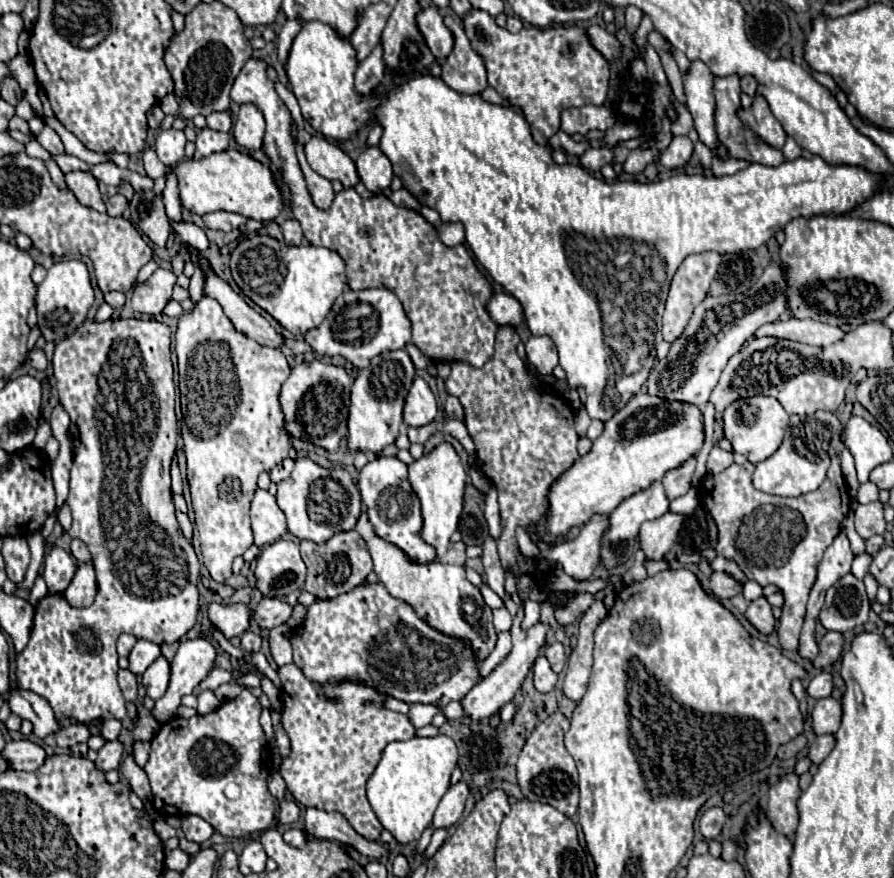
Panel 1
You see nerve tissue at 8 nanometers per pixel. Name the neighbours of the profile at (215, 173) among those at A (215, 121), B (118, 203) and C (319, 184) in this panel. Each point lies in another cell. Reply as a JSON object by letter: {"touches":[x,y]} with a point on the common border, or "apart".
{"A":"apart","B":"apart","C":"apart"}

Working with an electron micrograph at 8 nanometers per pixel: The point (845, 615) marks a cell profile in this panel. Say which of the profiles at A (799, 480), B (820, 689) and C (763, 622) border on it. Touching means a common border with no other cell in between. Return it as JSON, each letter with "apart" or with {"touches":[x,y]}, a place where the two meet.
{"A":"apart","B":"apart","C":"apart"}

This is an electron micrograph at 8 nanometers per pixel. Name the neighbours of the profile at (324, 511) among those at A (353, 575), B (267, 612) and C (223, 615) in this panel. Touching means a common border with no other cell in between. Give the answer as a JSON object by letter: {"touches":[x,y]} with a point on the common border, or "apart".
{"A":{"touches":[328,538]},"B":"apart","C":"apart"}

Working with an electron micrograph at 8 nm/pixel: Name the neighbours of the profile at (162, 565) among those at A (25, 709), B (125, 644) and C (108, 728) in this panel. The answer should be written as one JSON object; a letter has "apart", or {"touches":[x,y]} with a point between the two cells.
{"A":{"touches":[44,699]},"B":{"touches":[118,638]},"C":{"touches":[111,718]}}

